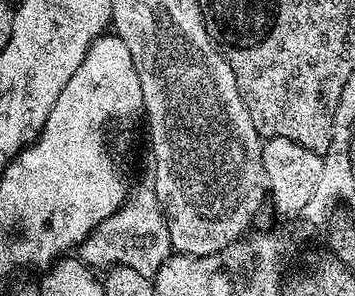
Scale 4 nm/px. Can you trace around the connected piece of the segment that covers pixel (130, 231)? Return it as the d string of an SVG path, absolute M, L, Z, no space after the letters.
M152 191L146 195L147 209L141 198L130 196L115 214L96 227L77 249L78 258L82 263L97 271L123 266L149 278L156 276L159 268L172 256L173 250L165 215L158 205L157 195Z

